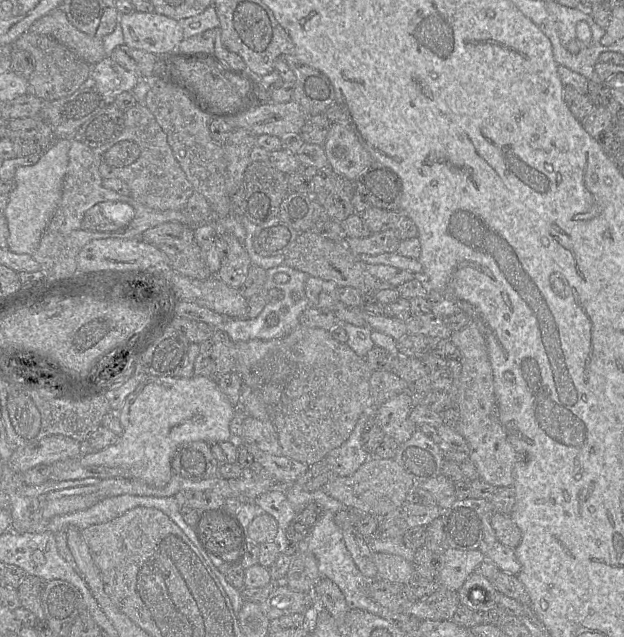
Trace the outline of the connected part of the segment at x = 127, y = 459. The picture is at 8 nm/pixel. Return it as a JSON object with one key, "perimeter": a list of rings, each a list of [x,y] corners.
{"perimeter":[[[193,375],[189,378],[176,376],[147,376],[129,394],[119,410],[119,421],[122,434],[118,441],[97,452],[80,455],[79,462],[83,466],[108,466],[126,468],[130,471],[130,478],[138,479],[154,487],[164,487],[173,473],[171,459],[177,447],[183,443],[205,441],[220,443],[231,441],[230,422],[237,408],[220,390],[218,382],[204,376]]]}

